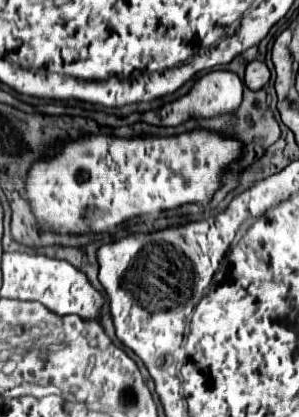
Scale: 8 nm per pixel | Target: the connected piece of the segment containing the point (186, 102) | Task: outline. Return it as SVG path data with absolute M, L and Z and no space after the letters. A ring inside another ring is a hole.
M212 70L212 72L204 74L204 76L200 76L198 80L194 80L194 86L190 88L188 94L176 98L174 102L164 104L158 110L160 124L162 126L178 126L180 122L186 122L192 116L212 118L212 116L218 116L218 114L230 114L230 112L234 112L240 106L240 102L242 102L242 90L244 90L244 86L242 86L240 78L234 72Z

